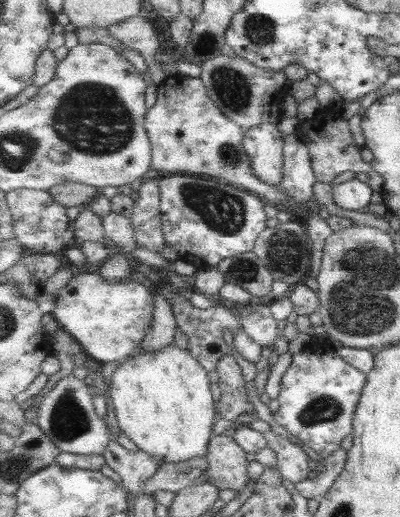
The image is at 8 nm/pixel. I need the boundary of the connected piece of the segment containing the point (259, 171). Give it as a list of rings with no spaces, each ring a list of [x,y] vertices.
[[[273,123],[247,128],[243,139],[244,149],[251,158],[254,173],[270,185],[280,185],[283,180],[285,135]]]

